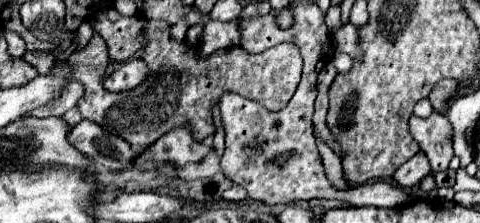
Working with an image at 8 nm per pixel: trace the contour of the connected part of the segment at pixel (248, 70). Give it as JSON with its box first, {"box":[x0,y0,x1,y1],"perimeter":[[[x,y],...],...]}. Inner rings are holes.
{"box":[67,18,303,150],"perimeter":[[[145,18],[145,48],[141,50],[141,60],[147,64],[151,74],[143,84],[133,90],[111,94],[101,86],[103,68],[107,66],[107,46],[105,40],[93,30],[91,40],[83,50],[73,52],[67,60],[75,60],[79,64],[79,72],[75,72],[75,80],[83,82],[85,94],[81,96],[77,108],[83,118],[93,120],[105,132],[111,132],[135,150],[143,150],[147,144],[153,144],[165,132],[183,126],[189,122],[193,126],[195,138],[205,140],[215,132],[211,118],[211,104],[219,102],[221,94],[231,90],[237,94],[245,94],[247,98],[257,100],[269,110],[285,108],[291,96],[297,90],[303,58],[293,44],[279,44],[259,54],[249,54],[243,48],[223,48],[215,54],[201,56],[201,50],[187,48],[185,40],[175,40],[163,20]]]}

